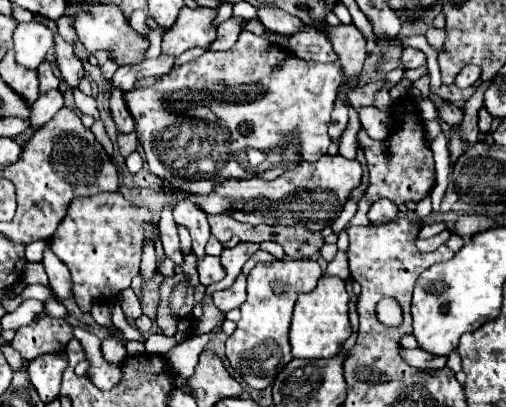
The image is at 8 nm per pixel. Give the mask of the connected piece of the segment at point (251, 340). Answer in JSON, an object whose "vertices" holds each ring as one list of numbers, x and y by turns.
{"vertices":[[283,259,273,263,257,263,247,275,247,299,241,305,237,329,227,339,227,359,249,387,269,387,279,371,293,359,289,349,289,323,293,307,301,293,315,289,321,273,319,263,313,259]]}

